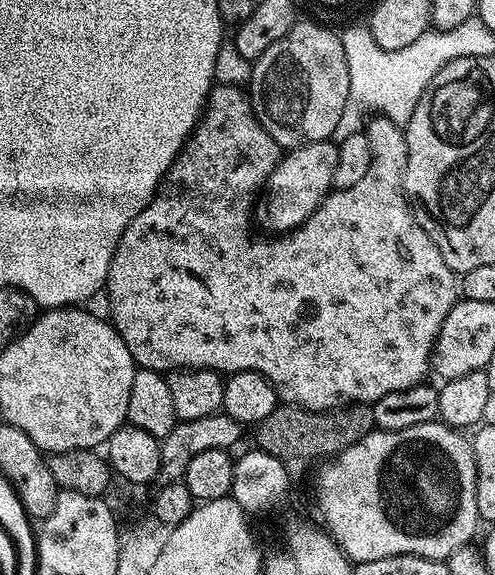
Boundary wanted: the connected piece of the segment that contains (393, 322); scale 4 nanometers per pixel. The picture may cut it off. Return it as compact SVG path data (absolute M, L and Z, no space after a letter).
M221 84L210 89L210 99L198 123L194 125L194 131L186 140L182 153L163 176L152 202L124 230L106 275L104 292L110 295L109 319L120 334L124 346L128 346L128 354L132 354L135 365L163 374L183 368L209 368L211 372L219 374L258 372L265 380L269 380L281 403L295 404L313 412L327 412L329 408L340 408L343 404L373 405L375 400L384 398L384 394L392 390L404 390L413 384L423 383L428 376L430 353L440 326L460 299L460 280L448 262L444 262L436 242L432 242L432 238L428 238L428 234L416 222L410 204L406 201L402 175L408 166L408 142L403 125L392 122L386 116L375 115L372 131L374 161L368 166L368 174L364 174L362 182L331 191L322 205L299 228L277 238L254 240L250 244L250 207L254 204L254 195L257 192L259 195L265 189L272 170L277 166L280 149L278 143L266 133L264 126L258 124L247 93L230 84Z

